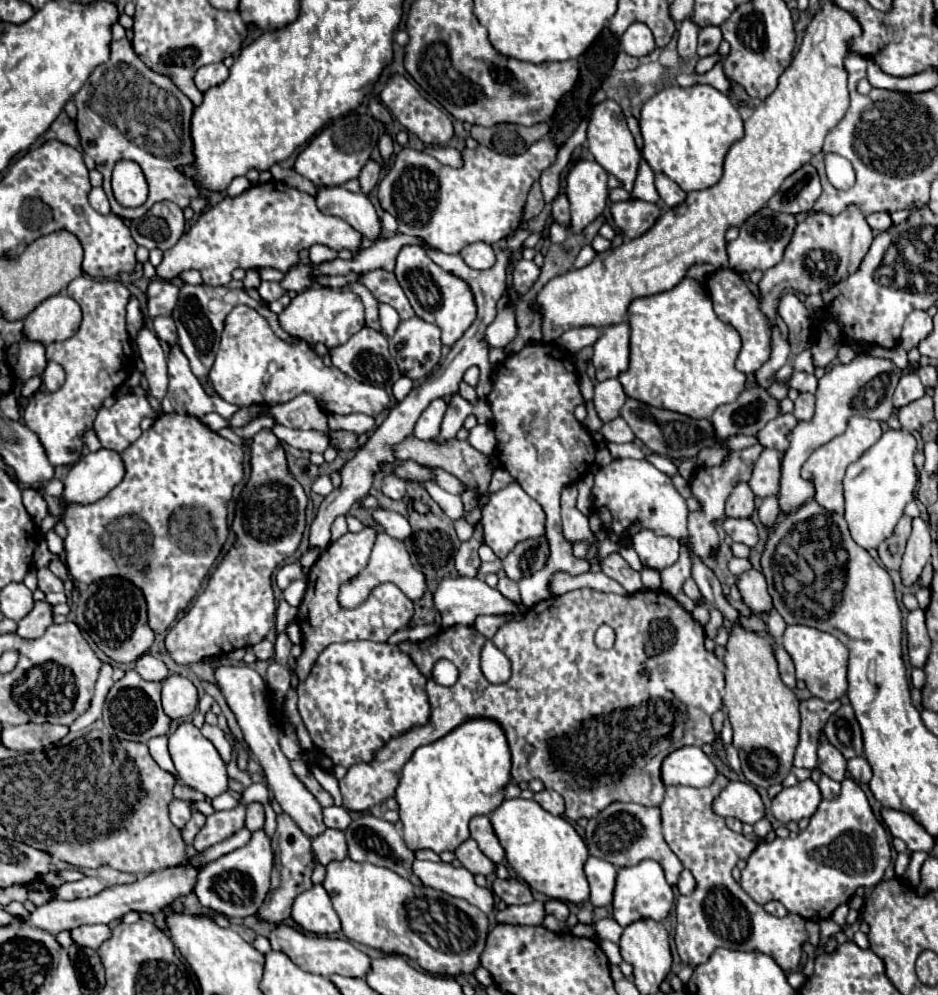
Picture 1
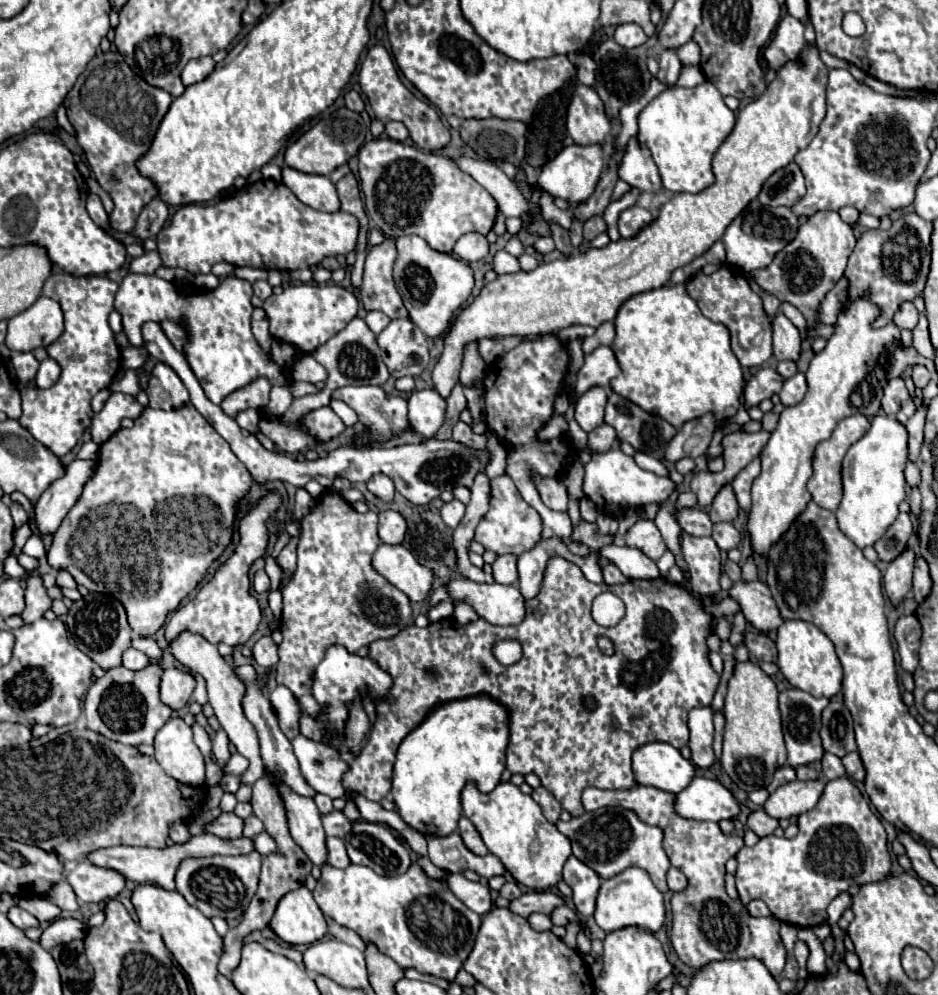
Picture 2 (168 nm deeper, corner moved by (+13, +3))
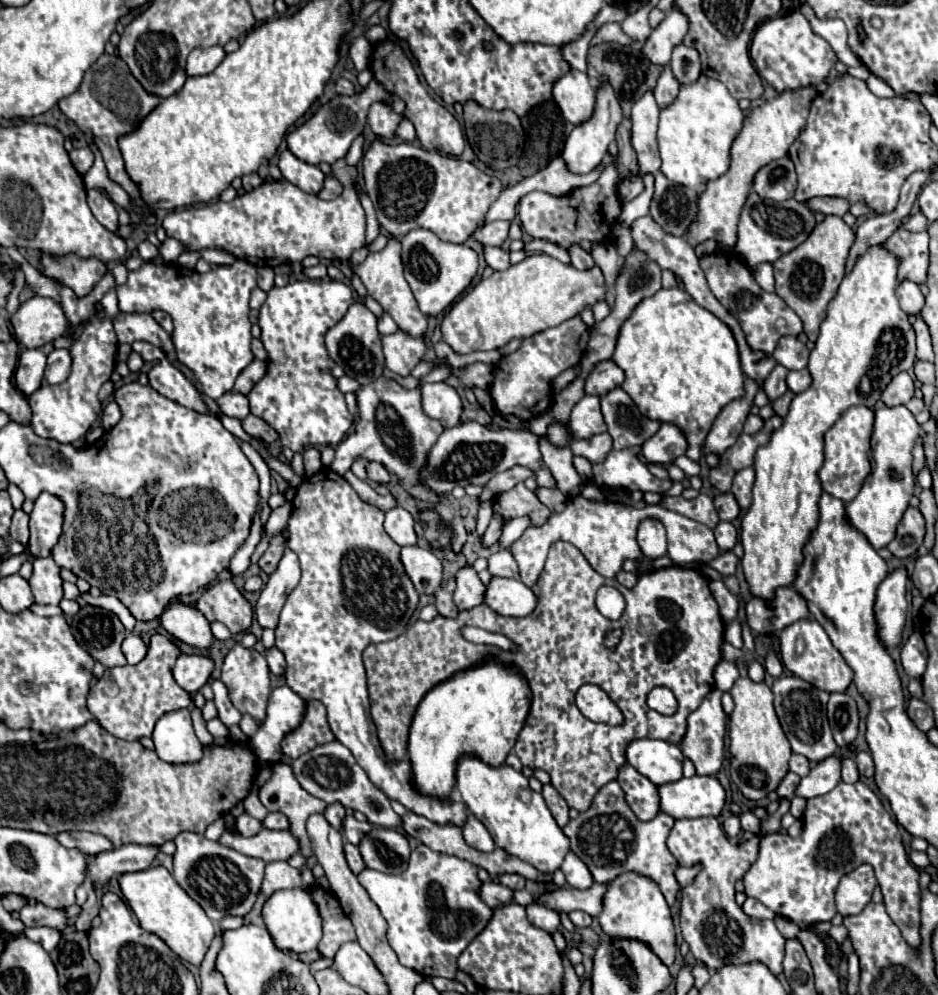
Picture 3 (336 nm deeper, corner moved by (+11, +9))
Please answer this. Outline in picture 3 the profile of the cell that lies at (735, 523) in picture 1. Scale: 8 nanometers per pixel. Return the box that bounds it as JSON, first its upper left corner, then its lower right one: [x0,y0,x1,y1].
[714,521,738,551]

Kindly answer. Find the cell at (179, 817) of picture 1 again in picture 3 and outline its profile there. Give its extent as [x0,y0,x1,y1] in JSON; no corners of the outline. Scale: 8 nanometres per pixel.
[174,833,266,923]

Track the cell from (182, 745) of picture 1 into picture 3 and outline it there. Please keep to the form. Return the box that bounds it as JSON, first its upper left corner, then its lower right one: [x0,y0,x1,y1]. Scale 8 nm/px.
[152,709,202,763]

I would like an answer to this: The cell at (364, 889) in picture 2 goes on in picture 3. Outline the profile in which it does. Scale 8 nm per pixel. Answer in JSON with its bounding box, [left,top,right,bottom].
[358,845,492,979]

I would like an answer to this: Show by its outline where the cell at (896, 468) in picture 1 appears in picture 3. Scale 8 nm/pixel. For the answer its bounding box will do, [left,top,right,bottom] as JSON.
[846,405,920,549]

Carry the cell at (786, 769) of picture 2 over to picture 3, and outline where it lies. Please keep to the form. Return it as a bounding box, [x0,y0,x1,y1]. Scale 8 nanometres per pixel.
[776,771,800,799]

